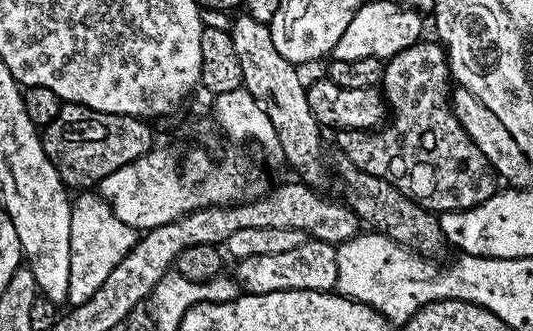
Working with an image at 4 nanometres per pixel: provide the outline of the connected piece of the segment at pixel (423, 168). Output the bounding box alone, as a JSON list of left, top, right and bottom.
[336,40,499,212]

